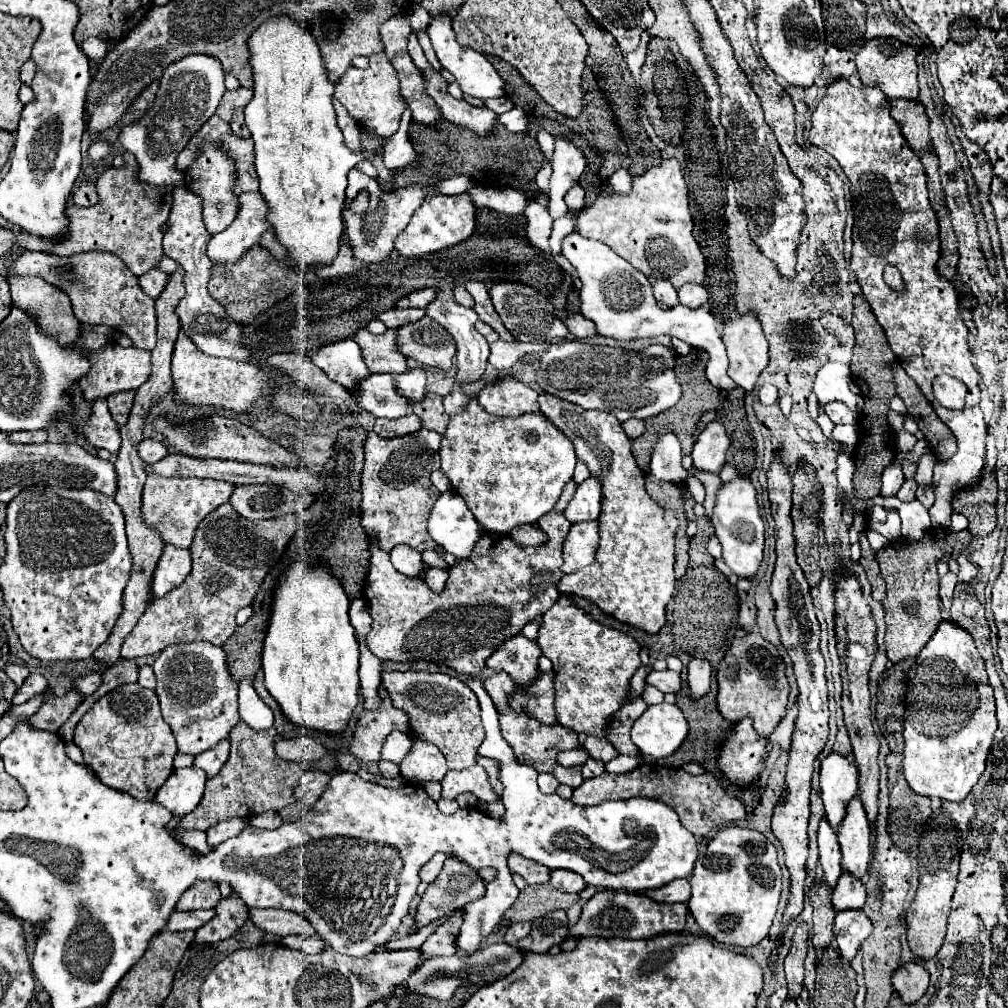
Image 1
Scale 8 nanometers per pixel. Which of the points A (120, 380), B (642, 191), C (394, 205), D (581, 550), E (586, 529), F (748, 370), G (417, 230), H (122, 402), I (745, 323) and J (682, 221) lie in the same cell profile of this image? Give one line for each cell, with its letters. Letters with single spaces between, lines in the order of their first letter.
A
B J
C
D E
F I
G
H

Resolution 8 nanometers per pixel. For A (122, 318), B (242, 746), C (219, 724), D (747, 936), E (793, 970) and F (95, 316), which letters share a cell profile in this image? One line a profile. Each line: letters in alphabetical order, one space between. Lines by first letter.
A F
B
C
D
E

